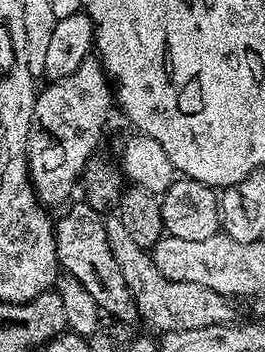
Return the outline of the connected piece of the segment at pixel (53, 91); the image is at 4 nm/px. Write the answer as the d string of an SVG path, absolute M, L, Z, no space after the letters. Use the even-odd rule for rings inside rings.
M87 56L78 68L68 76L53 79L49 84L37 91L34 99L34 111L30 117L28 132L28 148L26 156L30 160L30 181L34 183L34 192L38 201L47 208L55 208L79 185L82 172L87 162L95 157L94 149L102 138L102 129L106 126L106 117L110 114L110 106L115 105L116 94L112 89L111 79L102 68L97 57Z

